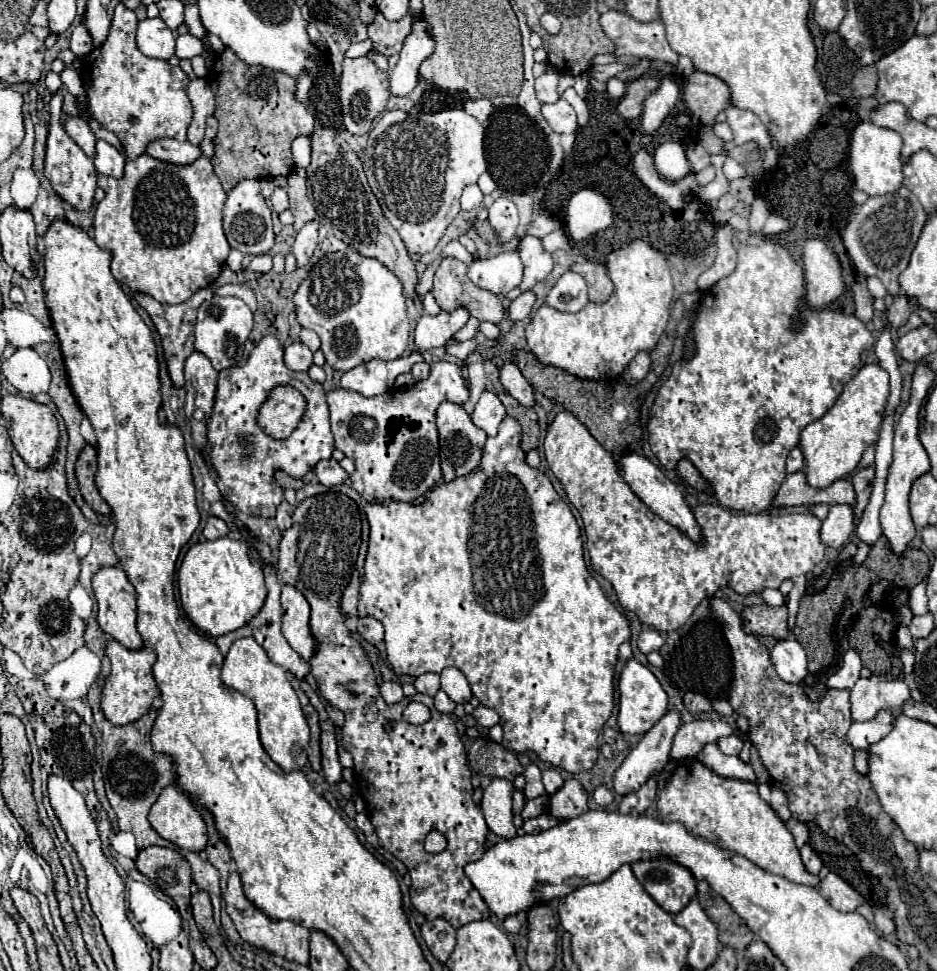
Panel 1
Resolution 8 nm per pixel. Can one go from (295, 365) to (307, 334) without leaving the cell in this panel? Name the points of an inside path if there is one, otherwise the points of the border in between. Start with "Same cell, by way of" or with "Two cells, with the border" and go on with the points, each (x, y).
Two cells, with the border (299, 340), (302, 343), (304, 343), (304, 345), (306, 345), (306, 347), (308, 347), (310, 351), (313, 352)

